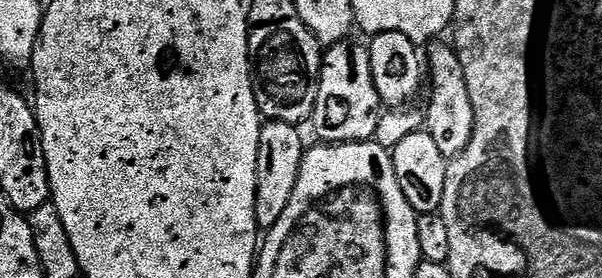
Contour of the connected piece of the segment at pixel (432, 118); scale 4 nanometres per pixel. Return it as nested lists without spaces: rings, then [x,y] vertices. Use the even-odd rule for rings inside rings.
[[[436,41],[427,48],[426,69],[430,74],[430,87],[432,83],[432,96],[428,99],[428,115],[426,111],[426,130],[434,137],[438,150],[444,154],[444,158],[451,161],[464,152],[470,145],[472,134],[476,131],[476,118],[474,117],[474,105],[470,101],[470,89],[466,85],[466,73],[462,69],[462,61],[458,57],[455,46],[444,44],[444,41]]]

